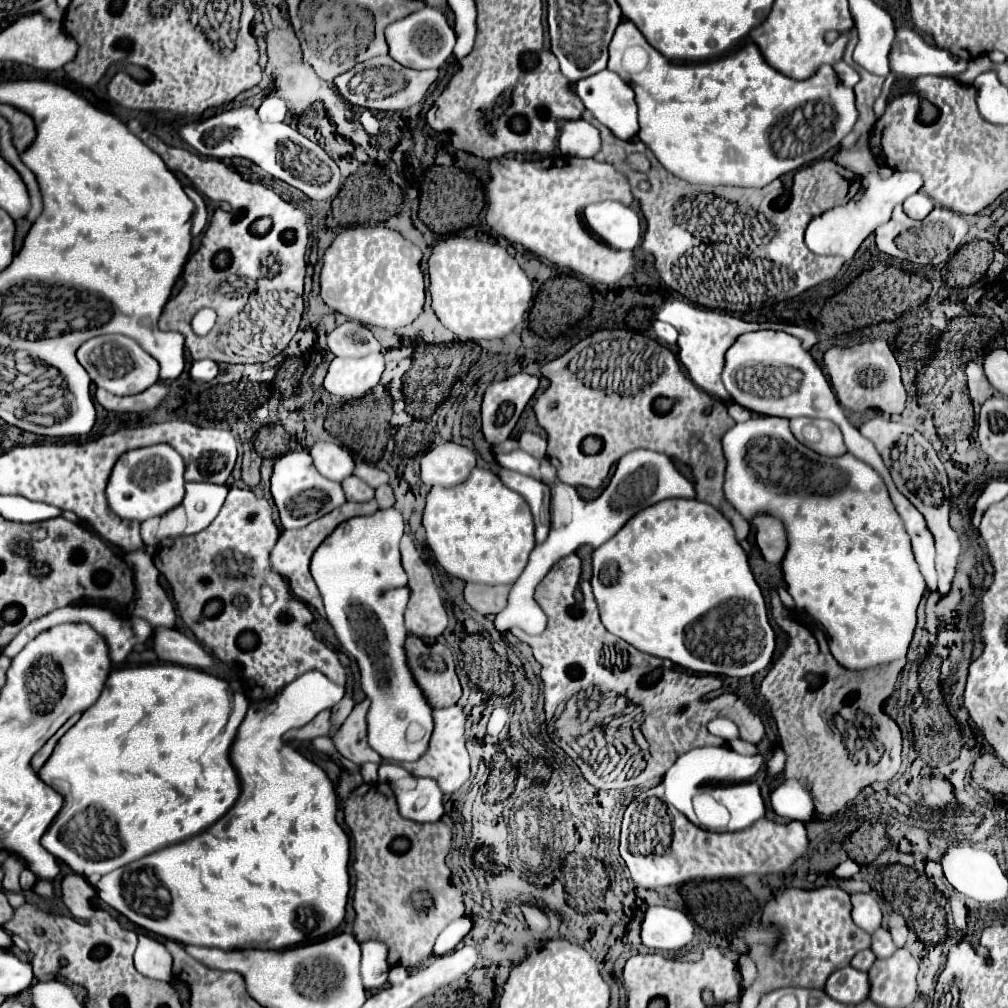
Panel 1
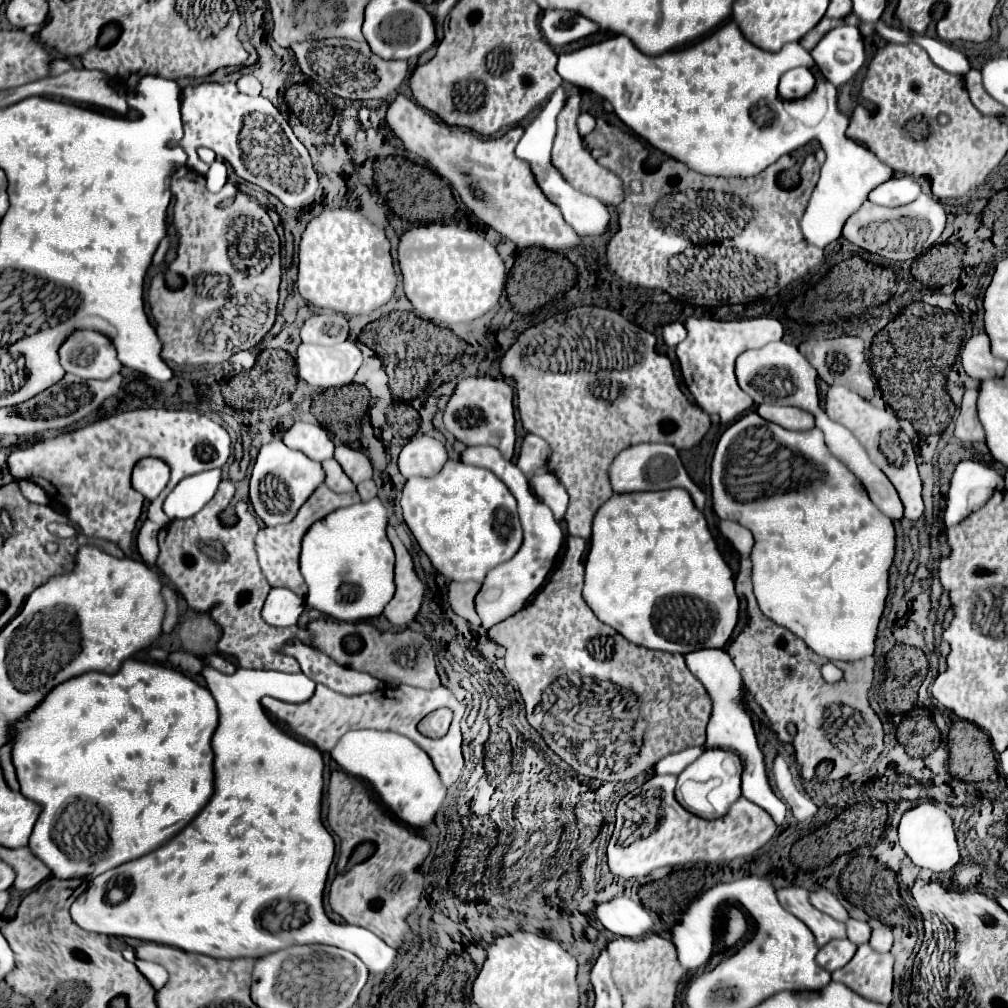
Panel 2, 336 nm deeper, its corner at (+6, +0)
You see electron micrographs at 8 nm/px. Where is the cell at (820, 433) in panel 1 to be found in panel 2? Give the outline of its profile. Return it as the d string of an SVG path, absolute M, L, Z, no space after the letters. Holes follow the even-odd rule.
M760 405L756 409L760 417L766 421L778 423L784 429L790 431L810 431L814 429L814 417L798 407L778 407L778 405Z

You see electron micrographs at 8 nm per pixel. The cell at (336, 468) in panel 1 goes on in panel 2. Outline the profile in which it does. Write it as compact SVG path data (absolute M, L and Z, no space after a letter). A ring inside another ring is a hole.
M296 423L284 433L282 439L290 449L298 449L310 459L322 463L334 457L334 443L328 437L328 431L322 425Z

